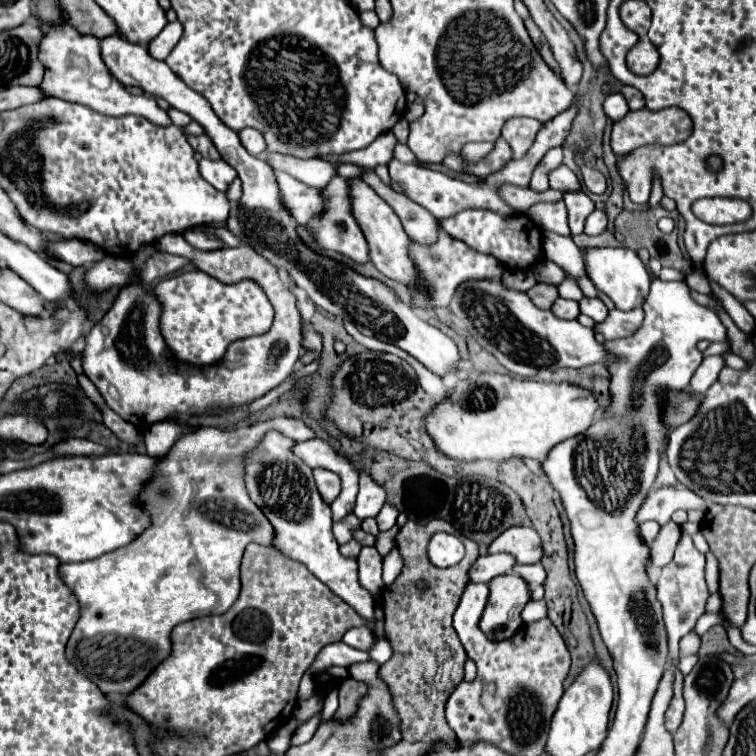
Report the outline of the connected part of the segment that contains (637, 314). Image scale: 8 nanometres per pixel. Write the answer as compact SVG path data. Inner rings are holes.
M614 308L614 310L610 310L610 314L604 322L594 326L594 332L600 332L606 340L624 338L624 336L634 334L640 328L642 320L644 320L642 308L634 308L634 310L628 310L628 312Z

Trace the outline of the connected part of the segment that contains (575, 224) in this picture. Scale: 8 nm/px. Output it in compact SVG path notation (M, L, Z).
M582 188L578 192L564 192L564 202L568 208L568 222L572 236L578 236L584 230L584 220L594 210L594 202L588 198L588 194L584 194Z

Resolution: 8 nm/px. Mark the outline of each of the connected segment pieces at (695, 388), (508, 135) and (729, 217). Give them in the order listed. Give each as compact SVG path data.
M708 356L708 358L704 358L702 364L698 366L698 370L694 372L688 390L694 392L696 396L702 396L716 382L716 378L718 378L722 368L724 368L722 356Z
M512 118L504 124L502 138L510 144L514 158L522 158L528 152L540 128L542 128L542 122L534 118Z
M704 198L698 200L692 210L708 224L736 224L752 216L750 204L738 198Z

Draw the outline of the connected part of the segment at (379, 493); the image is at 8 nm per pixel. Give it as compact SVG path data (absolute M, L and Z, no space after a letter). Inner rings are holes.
M362 470L360 472L360 492L358 492L354 514L360 520L364 520L366 516L378 516L384 502L386 502L386 490L382 490L382 486L374 482L374 478L366 470Z

